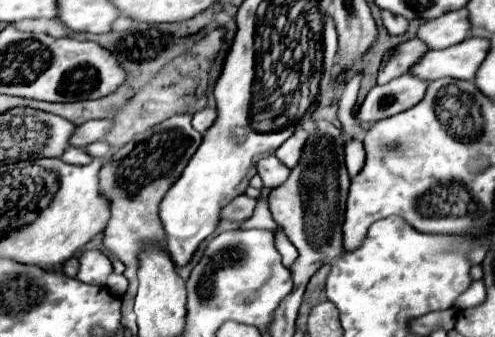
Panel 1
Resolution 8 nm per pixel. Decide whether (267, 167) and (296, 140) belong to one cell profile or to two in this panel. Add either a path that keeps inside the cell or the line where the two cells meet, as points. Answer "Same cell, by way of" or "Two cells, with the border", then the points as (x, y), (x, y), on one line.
Two cells, with the border (273, 155), (276, 156), (276, 158), (278, 158), (278, 160), (280, 160), (281, 163), (284, 163), (288, 168), (291, 169)

